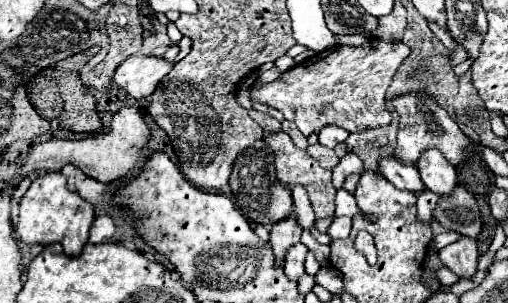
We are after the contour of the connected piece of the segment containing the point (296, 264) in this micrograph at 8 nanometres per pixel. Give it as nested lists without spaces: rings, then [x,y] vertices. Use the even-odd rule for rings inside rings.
[[[298,243],[292,249],[288,249],[286,253],[286,263],[284,263],[284,273],[288,279],[298,281],[304,275],[304,261],[308,255],[308,247]]]

